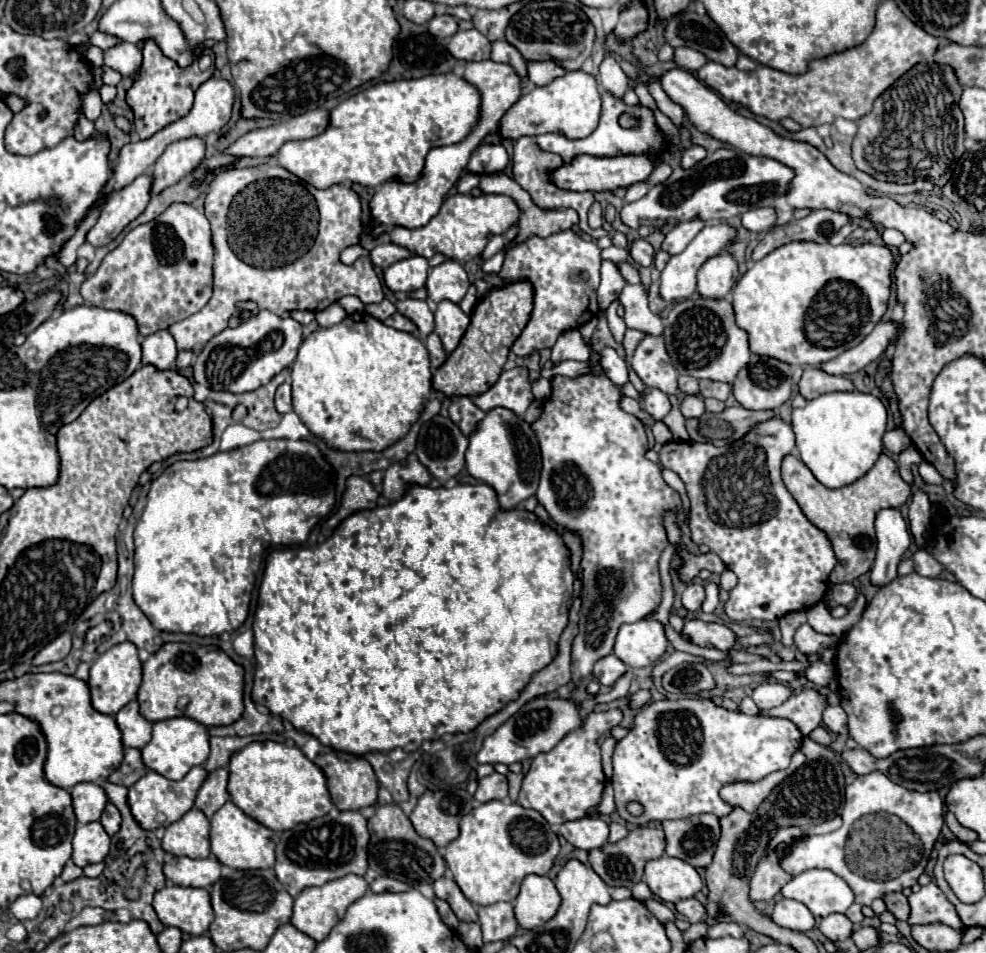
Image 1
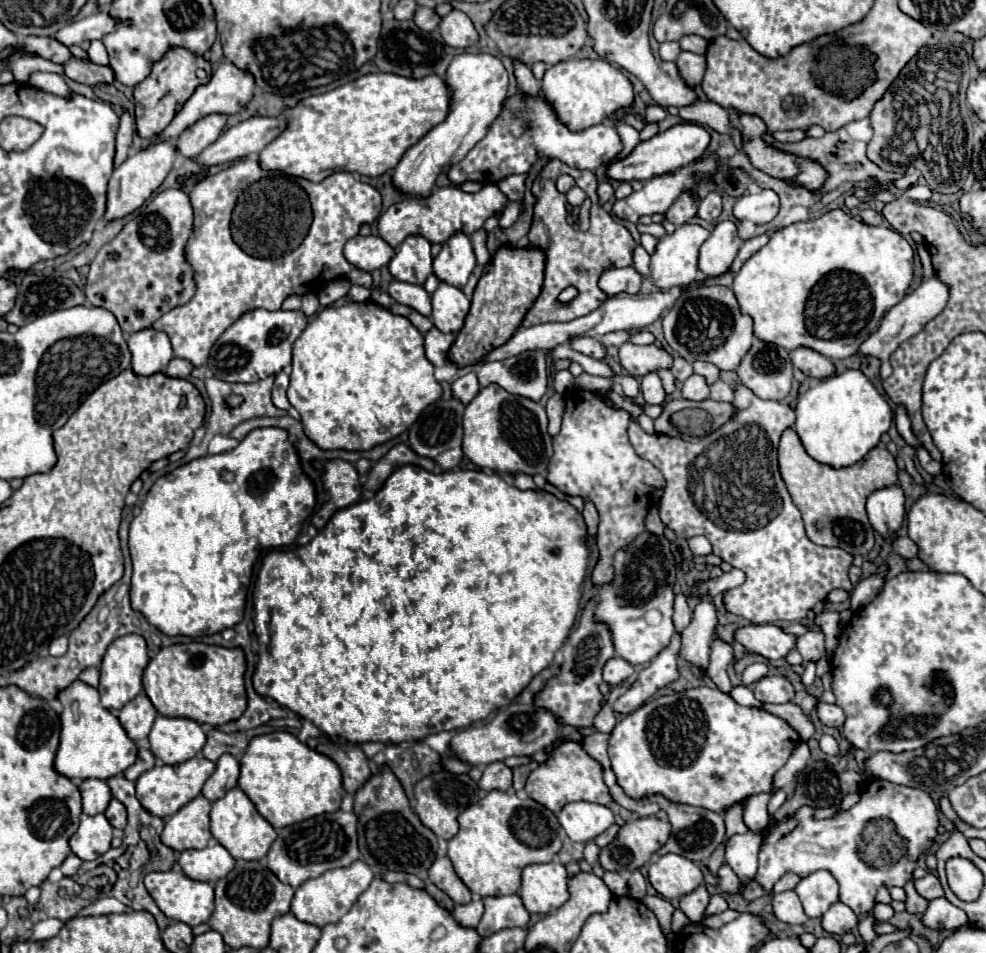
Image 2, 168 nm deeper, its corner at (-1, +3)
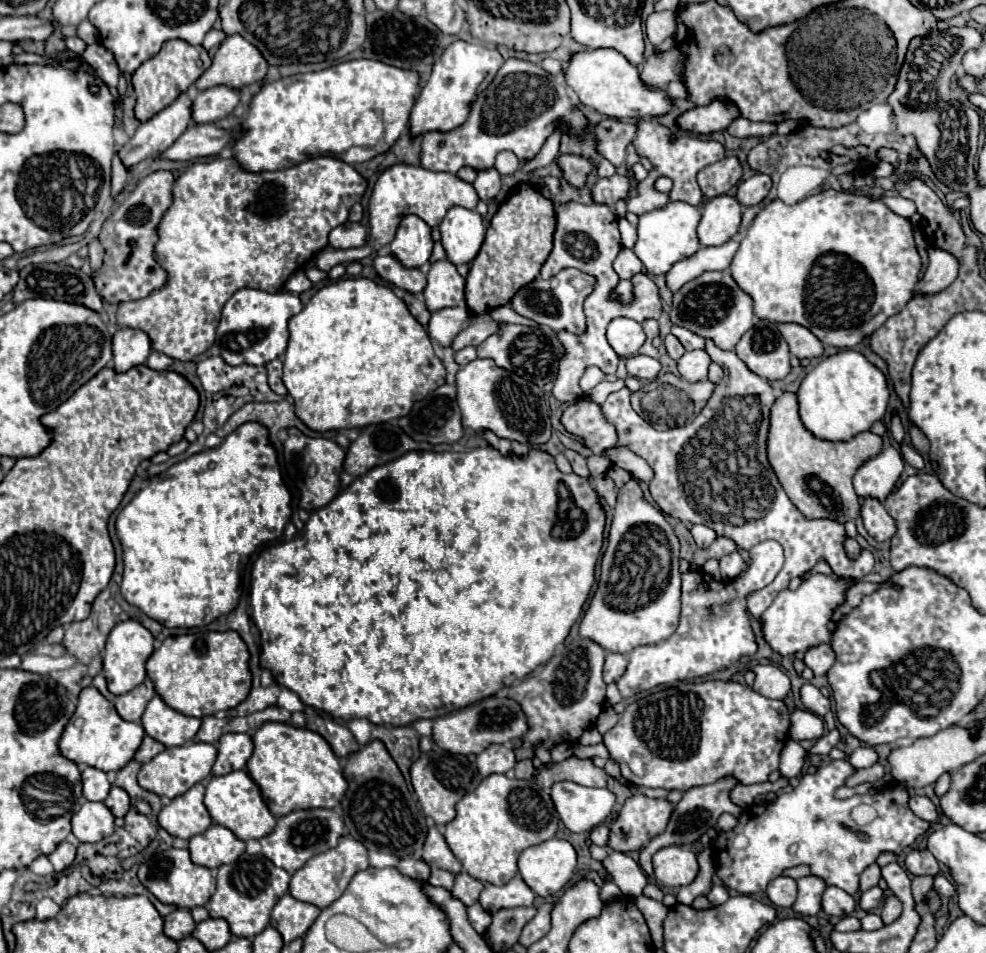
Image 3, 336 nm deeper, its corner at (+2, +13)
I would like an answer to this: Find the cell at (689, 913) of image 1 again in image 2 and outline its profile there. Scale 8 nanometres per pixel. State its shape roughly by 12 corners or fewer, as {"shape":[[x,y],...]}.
{"shape":[[701,885],[683,895],[683,913],[693,923],[703,917],[709,893]]}

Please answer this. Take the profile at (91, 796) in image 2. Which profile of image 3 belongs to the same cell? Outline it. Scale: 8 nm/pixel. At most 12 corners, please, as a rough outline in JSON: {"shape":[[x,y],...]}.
{"shape":[[94,767],[82,771],[84,797],[104,801],[112,787],[108,775]]}

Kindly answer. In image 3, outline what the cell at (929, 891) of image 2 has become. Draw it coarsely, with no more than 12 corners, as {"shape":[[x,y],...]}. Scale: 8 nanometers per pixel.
{"shape":[[912,849],[906,869],[912,875],[938,875],[928,849]]}

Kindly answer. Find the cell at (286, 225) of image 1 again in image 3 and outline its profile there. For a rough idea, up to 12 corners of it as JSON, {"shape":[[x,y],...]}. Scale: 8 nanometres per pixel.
{"shape":[[330,155],[190,165],[158,223],[166,285],[118,325],[192,361],[238,289],[276,293],[366,179]]}

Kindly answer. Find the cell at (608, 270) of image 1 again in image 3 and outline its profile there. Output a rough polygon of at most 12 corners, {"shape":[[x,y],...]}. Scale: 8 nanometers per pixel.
{"shape":[[622,247],[614,261],[620,279],[642,271],[642,261],[632,249]]}

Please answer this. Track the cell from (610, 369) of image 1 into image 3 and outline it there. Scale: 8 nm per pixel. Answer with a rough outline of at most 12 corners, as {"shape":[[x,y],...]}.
{"shape":[[562,269],[518,289],[510,307],[554,331],[586,331],[594,277]]}

